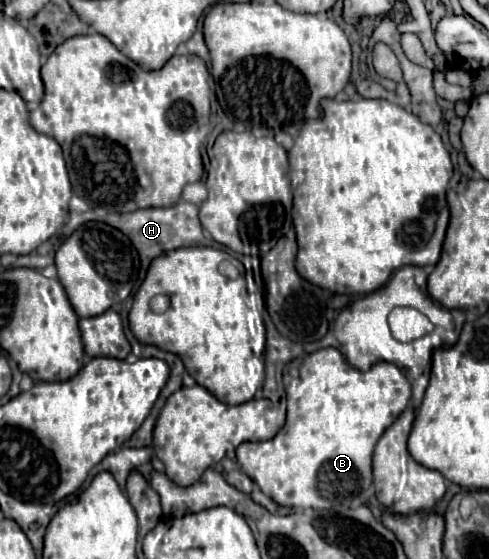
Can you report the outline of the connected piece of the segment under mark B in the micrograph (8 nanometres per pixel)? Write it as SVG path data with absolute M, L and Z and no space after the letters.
M326 347L289 363L283 372L283 384L287 399L284 427L274 439L238 445L239 468L264 495L284 507L330 509L334 503L352 505L372 485L372 453L376 441L408 405L408 379L392 363L376 363L368 371L358 371L344 361L338 349Z

